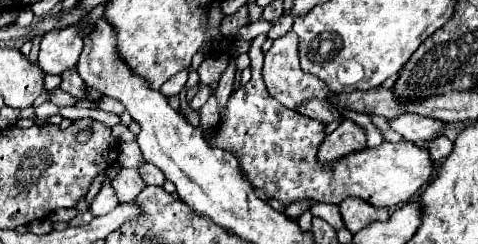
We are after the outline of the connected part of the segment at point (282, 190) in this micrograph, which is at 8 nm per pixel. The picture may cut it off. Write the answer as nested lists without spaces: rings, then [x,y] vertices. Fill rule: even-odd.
[[[258,35],[252,41],[250,47],[250,69],[252,77],[246,85],[236,89],[228,103],[220,109],[220,123],[208,137],[210,147],[218,147],[224,151],[230,151],[236,155],[244,177],[258,189],[264,189],[268,197],[278,199],[284,207],[294,203],[296,199],[308,199],[308,201],[320,201],[320,203],[334,203],[340,205],[346,197],[360,197],[362,201],[374,205],[374,207],[392,207],[406,203],[418,189],[422,189],[424,183],[428,183],[432,175],[432,161],[428,157],[426,149],[416,147],[414,143],[400,141],[400,143],[390,143],[384,141],[378,147],[372,149],[362,149],[356,153],[350,153],[346,157],[340,157],[332,163],[320,163],[316,159],[316,151],[320,147],[320,141],[324,141],[324,123],[318,123],[316,119],[308,119],[288,107],[284,107],[280,101],[276,101],[264,81],[262,81],[262,63],[264,63],[264,53],[262,53],[262,43],[266,41],[266,35]]]

